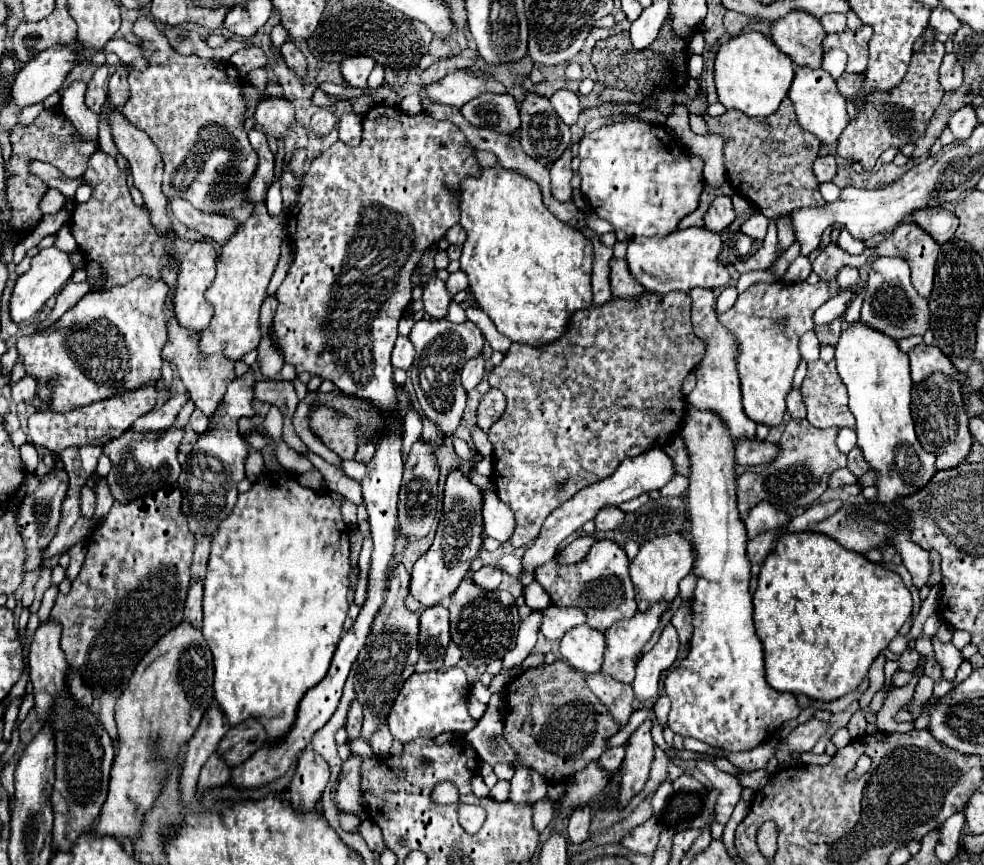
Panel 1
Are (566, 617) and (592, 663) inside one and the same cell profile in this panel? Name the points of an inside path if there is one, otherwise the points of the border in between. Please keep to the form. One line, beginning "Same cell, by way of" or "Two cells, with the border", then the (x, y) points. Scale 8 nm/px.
Two cells, with the border (558, 641), (561, 641), (564, 638), (564, 635), (568, 631), (570, 631), (570, 629), (575, 629), (580, 625), (586, 624)

